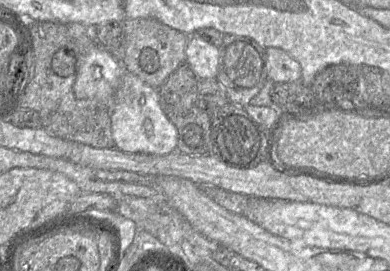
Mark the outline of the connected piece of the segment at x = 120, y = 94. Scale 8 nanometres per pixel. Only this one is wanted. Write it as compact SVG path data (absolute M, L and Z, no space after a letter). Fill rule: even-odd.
M130 72L124 73L114 96L111 132L115 148L127 153L167 155L177 148L178 131L161 107L159 89Z

